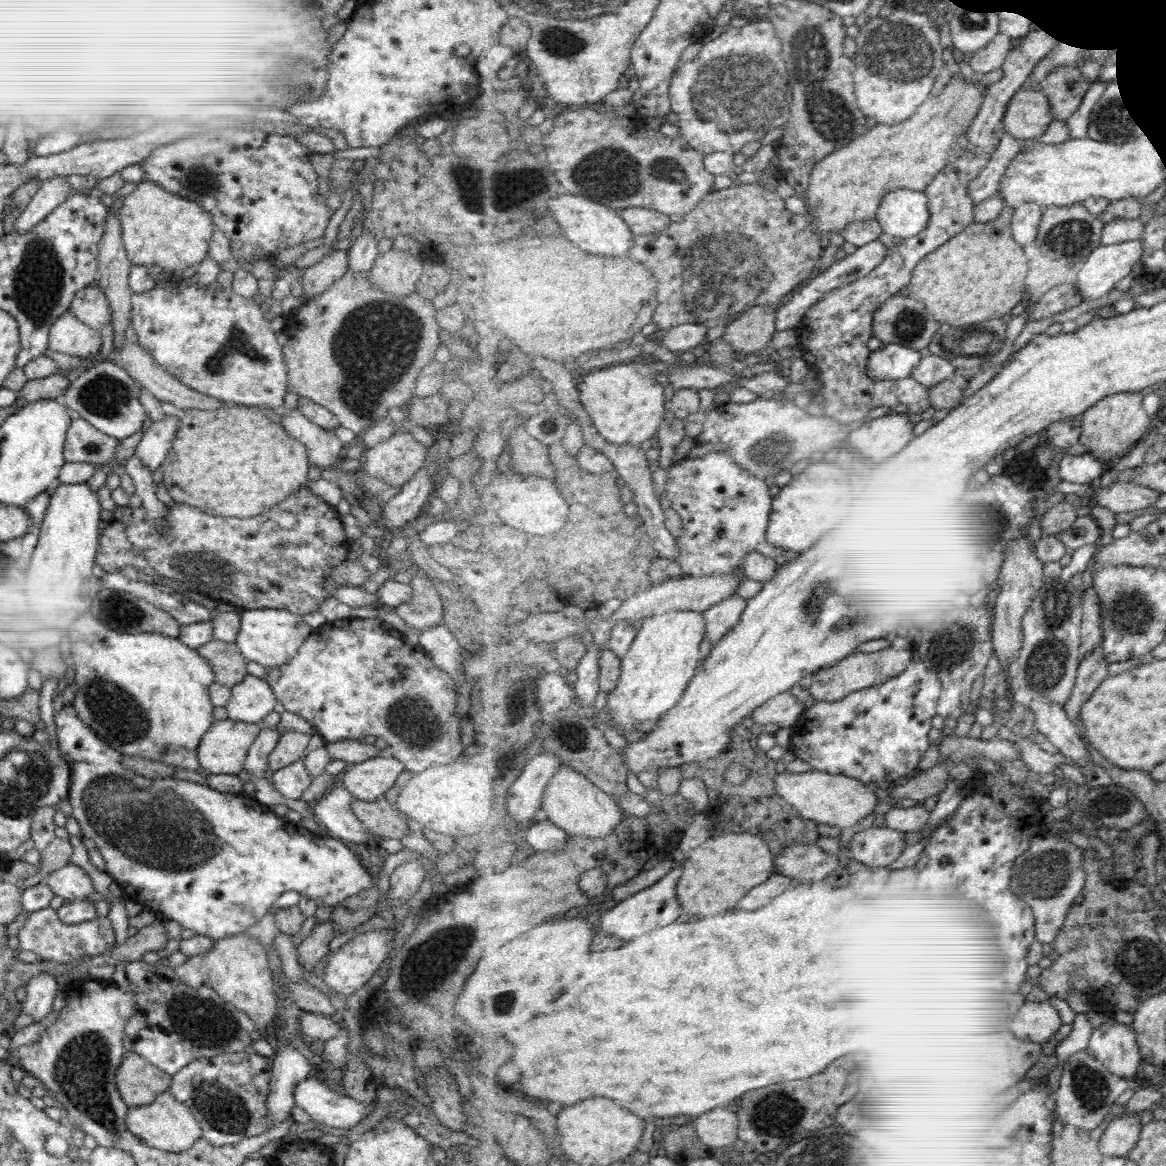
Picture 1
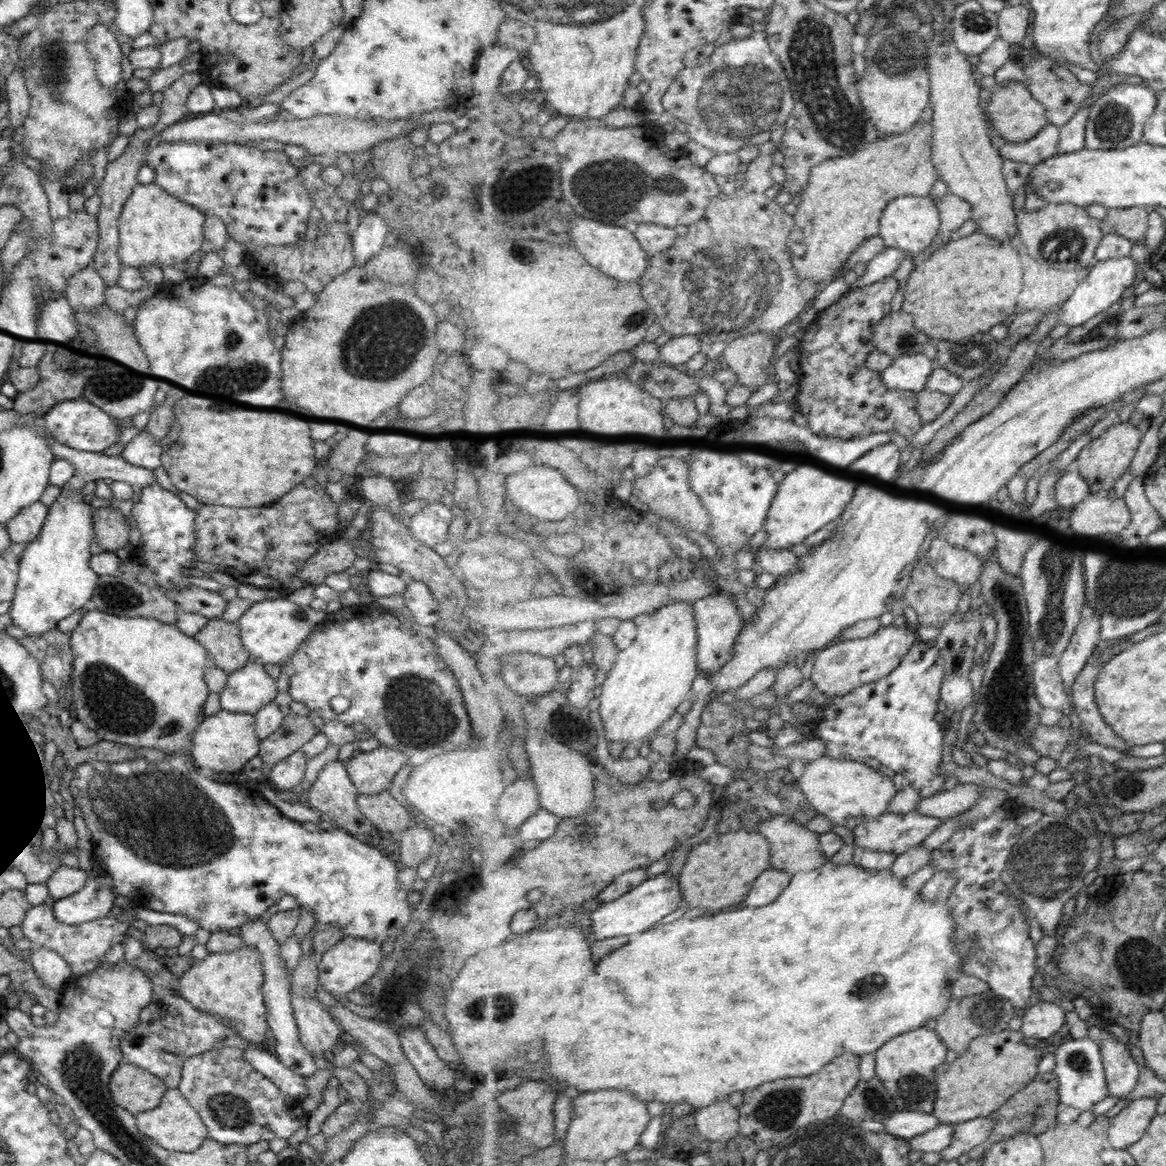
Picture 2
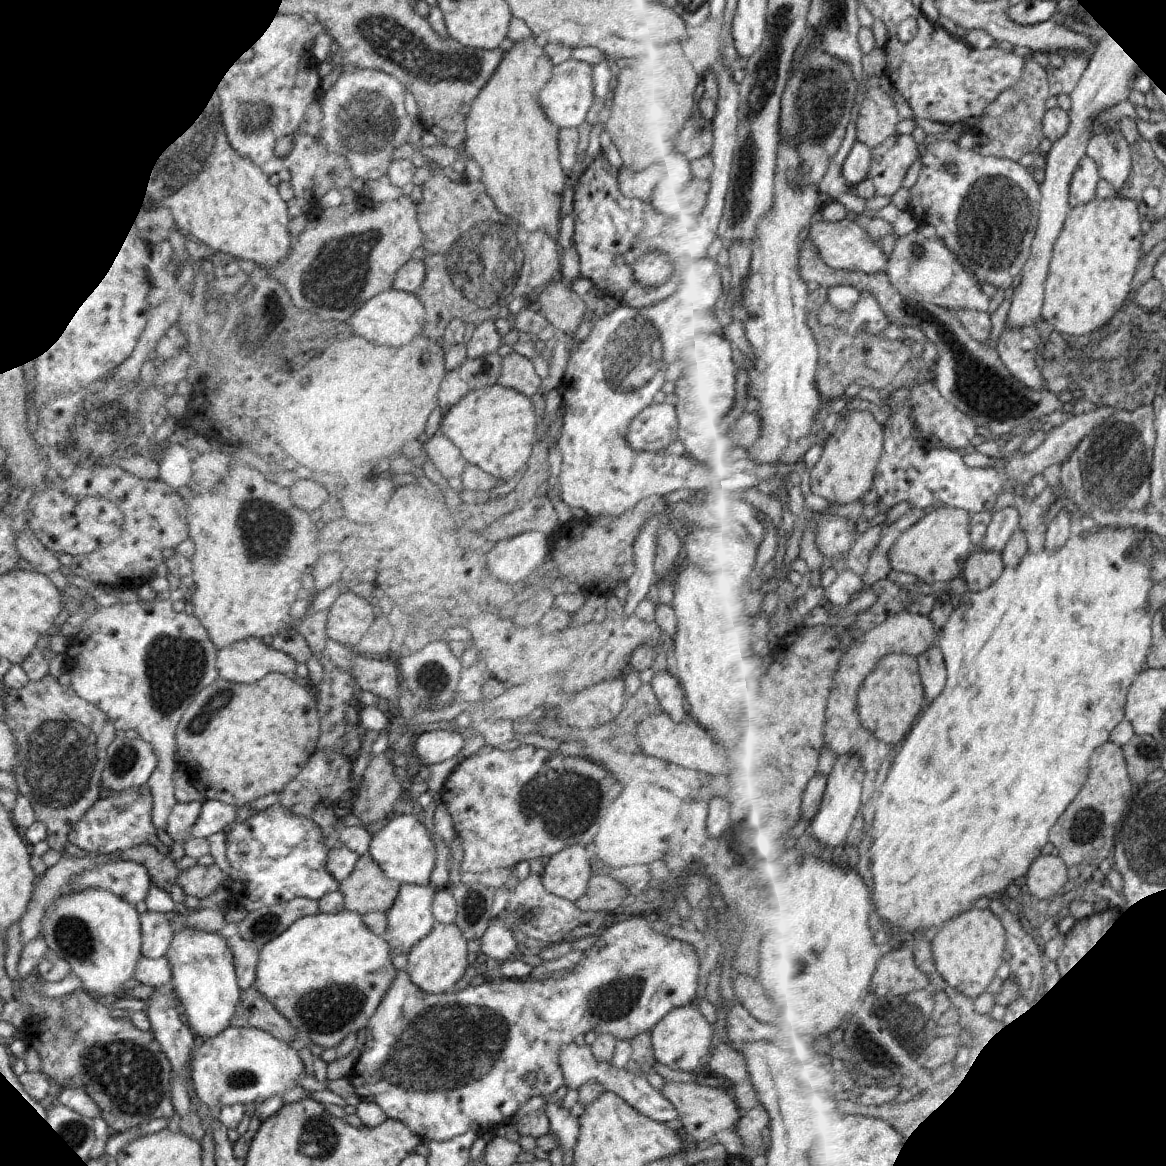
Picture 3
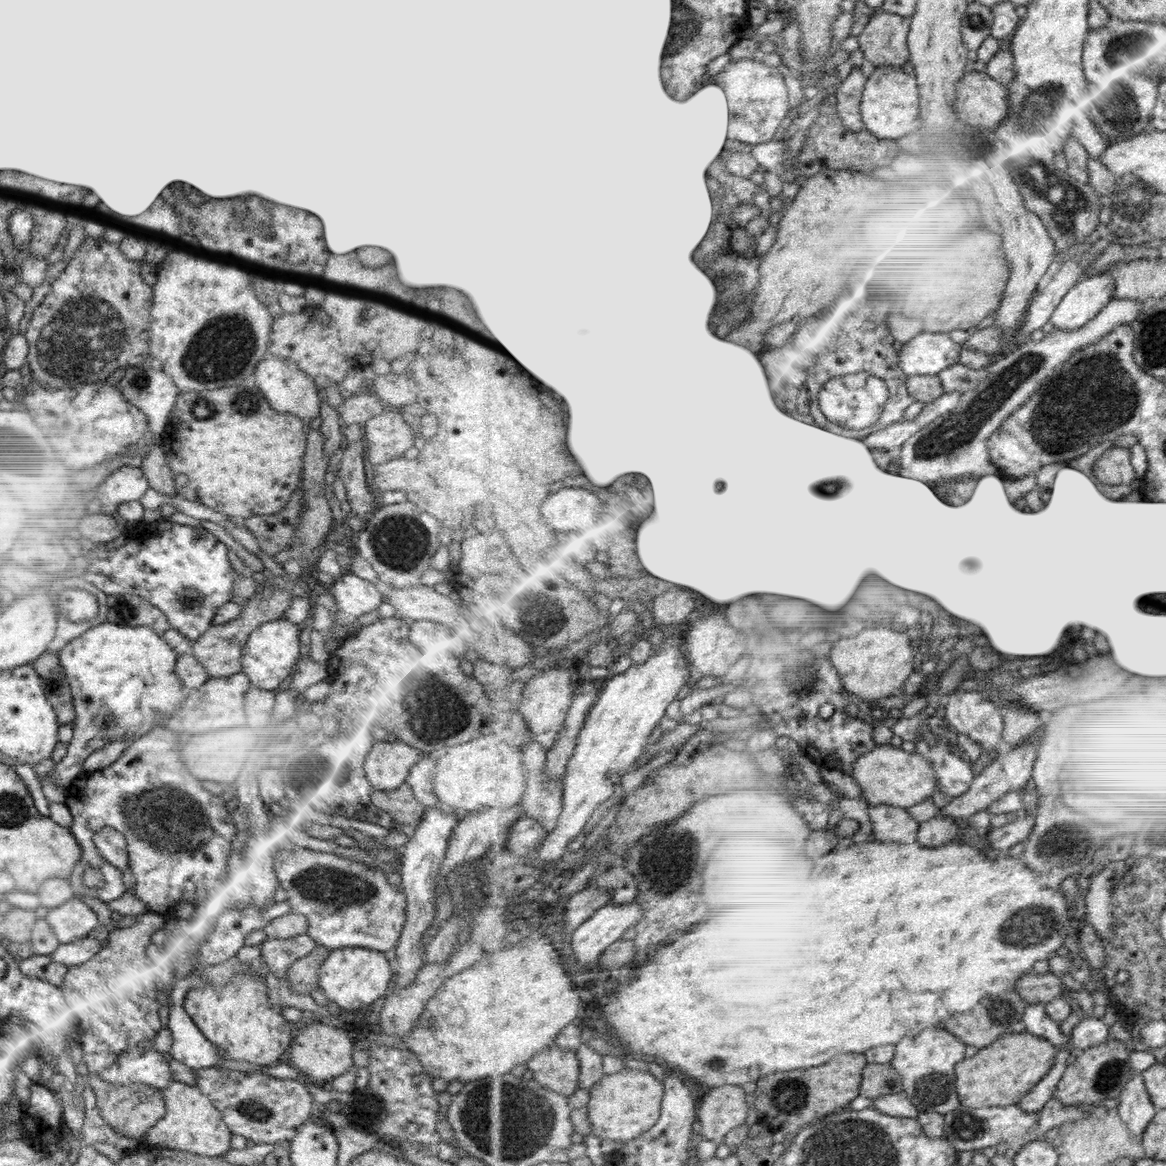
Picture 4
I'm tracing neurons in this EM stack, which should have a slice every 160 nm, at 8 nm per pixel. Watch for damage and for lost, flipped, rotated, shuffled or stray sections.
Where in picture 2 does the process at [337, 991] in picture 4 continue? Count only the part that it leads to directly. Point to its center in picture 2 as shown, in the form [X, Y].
[352, 963]

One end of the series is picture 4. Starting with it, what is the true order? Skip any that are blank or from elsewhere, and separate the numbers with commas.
4, 3, 2, 1

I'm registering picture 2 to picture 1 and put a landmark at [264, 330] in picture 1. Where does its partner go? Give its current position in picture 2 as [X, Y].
[262, 340]

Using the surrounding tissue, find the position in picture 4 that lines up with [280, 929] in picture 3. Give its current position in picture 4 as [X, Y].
[125, 621]

